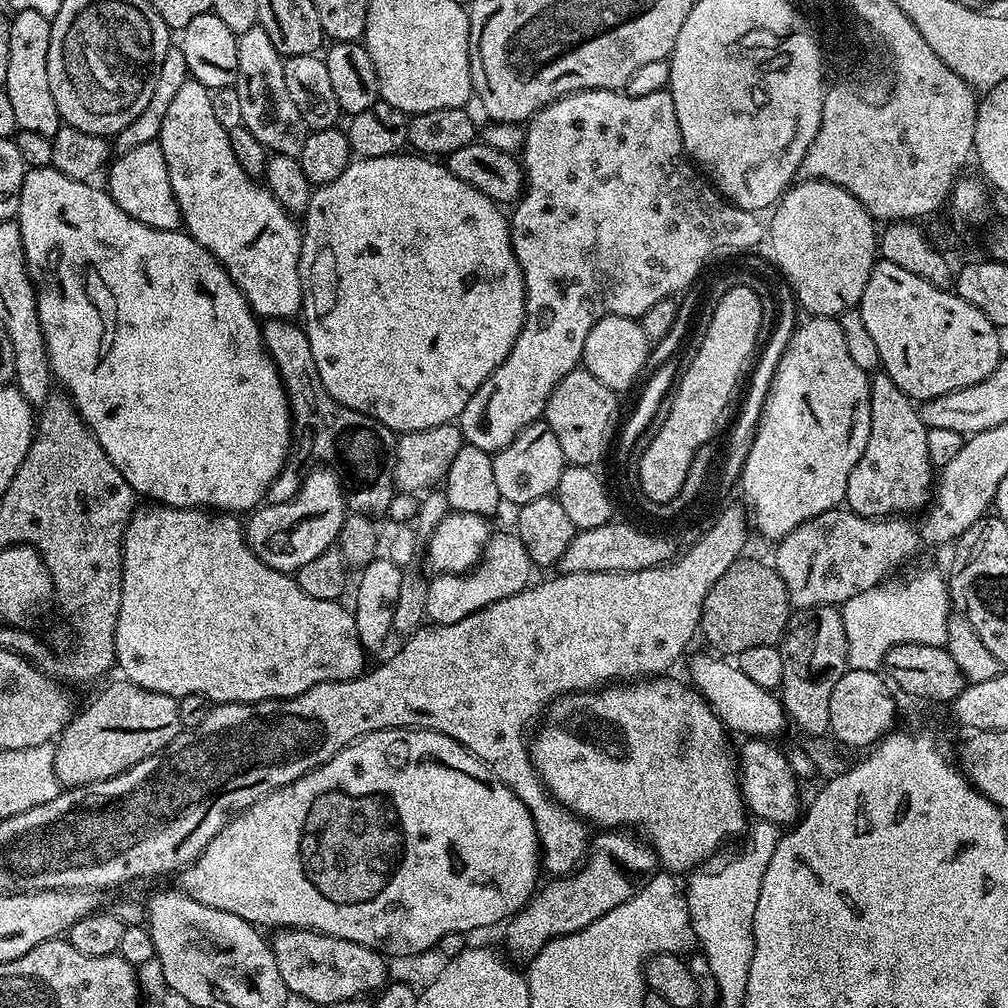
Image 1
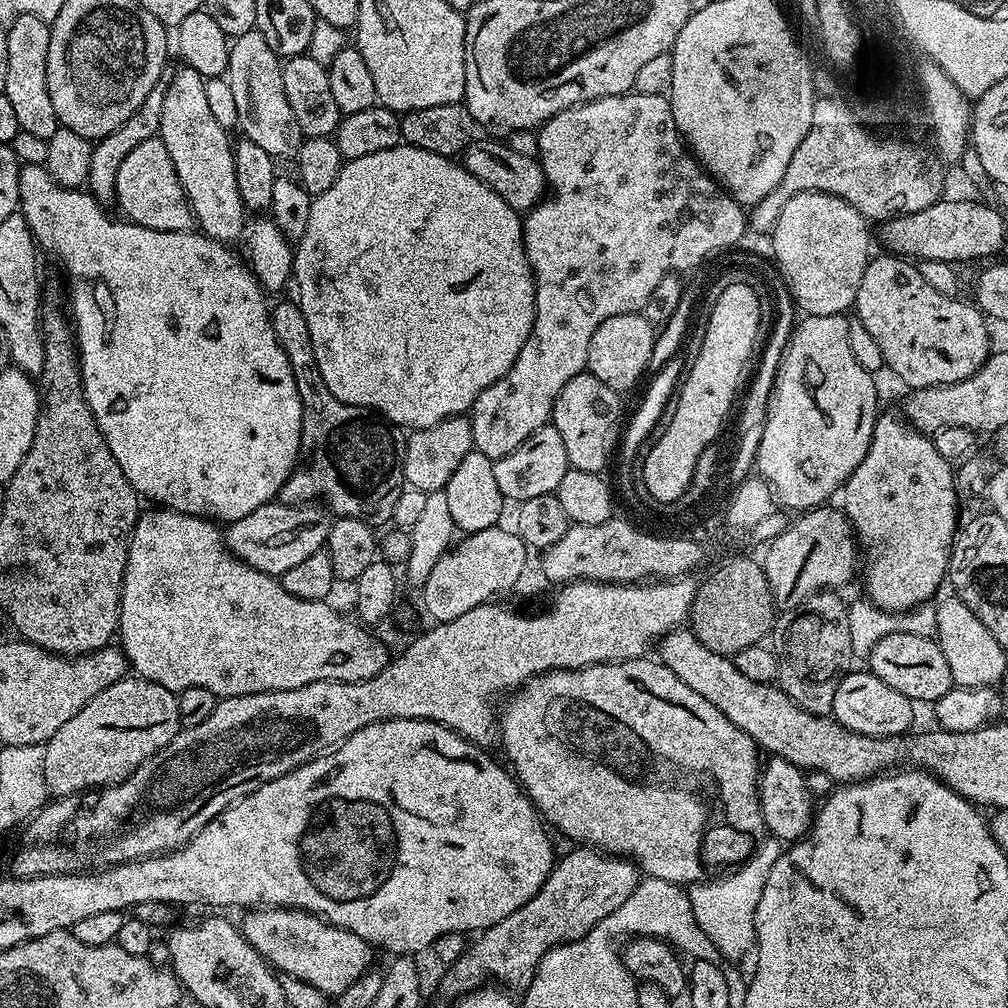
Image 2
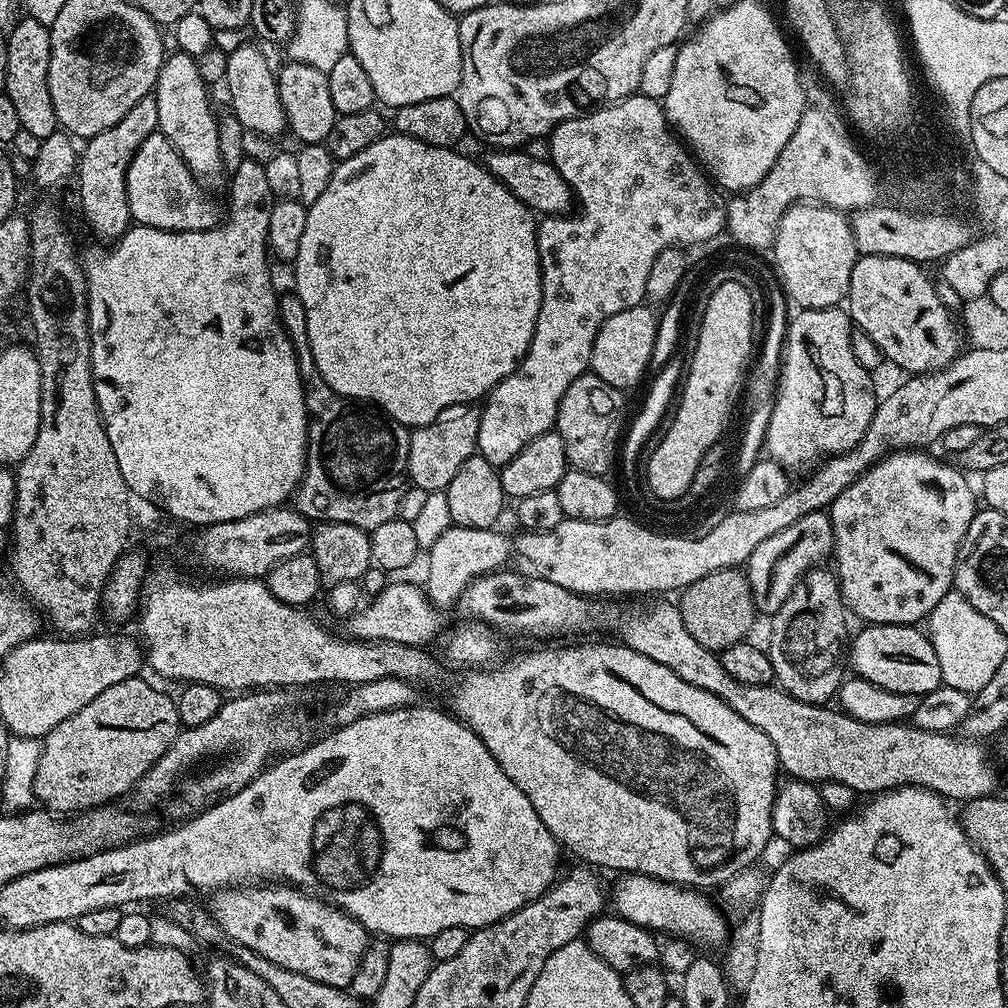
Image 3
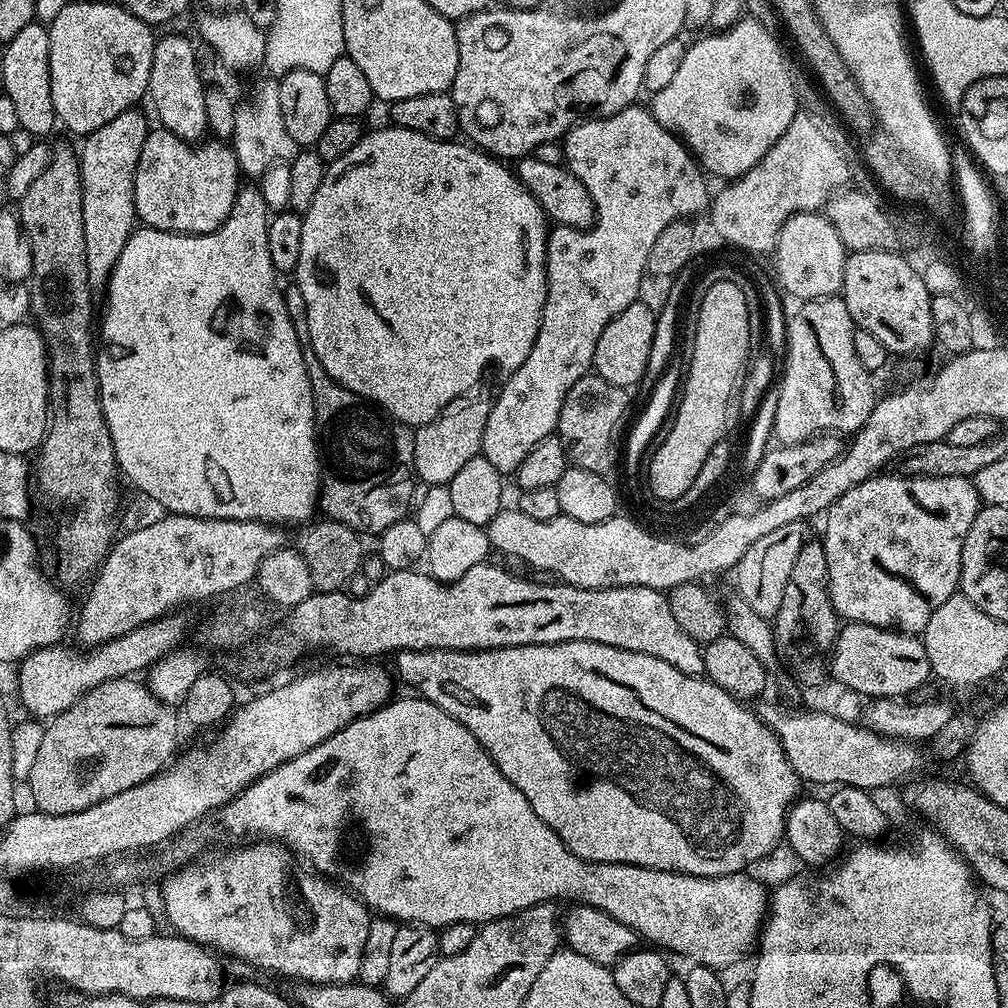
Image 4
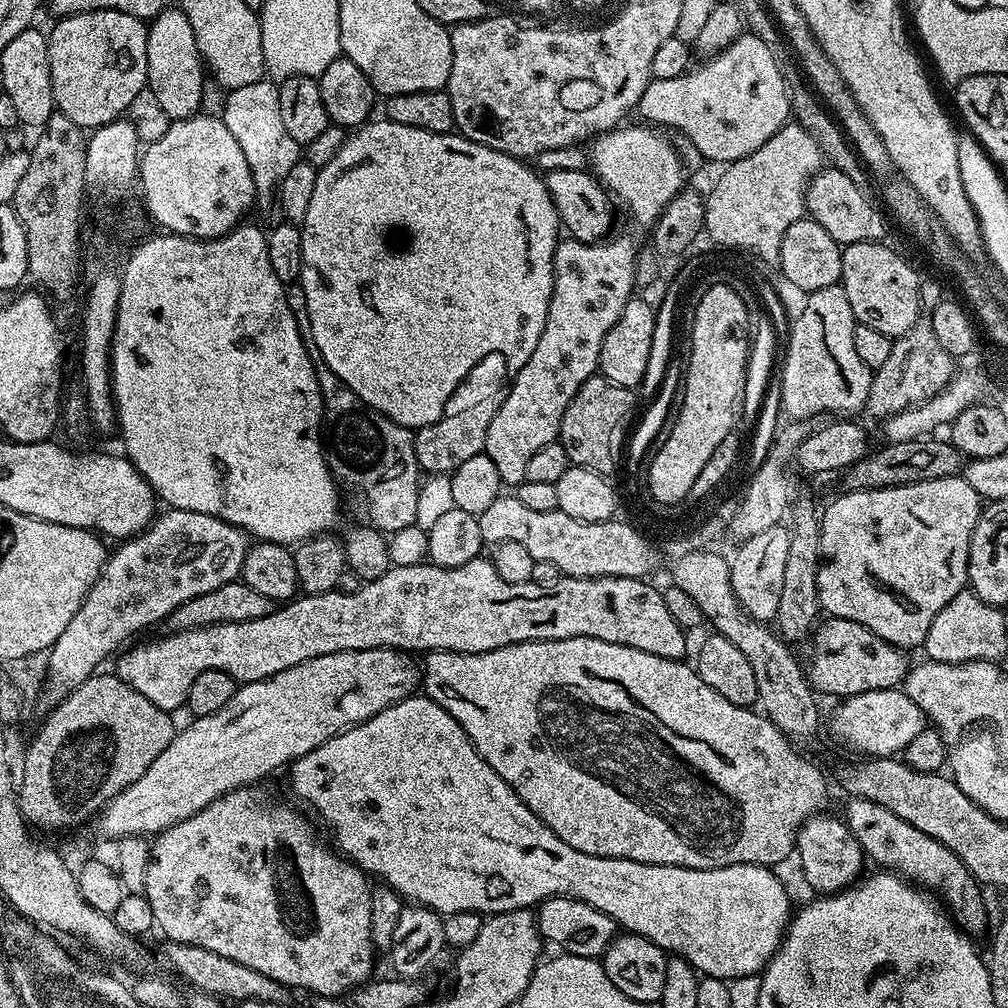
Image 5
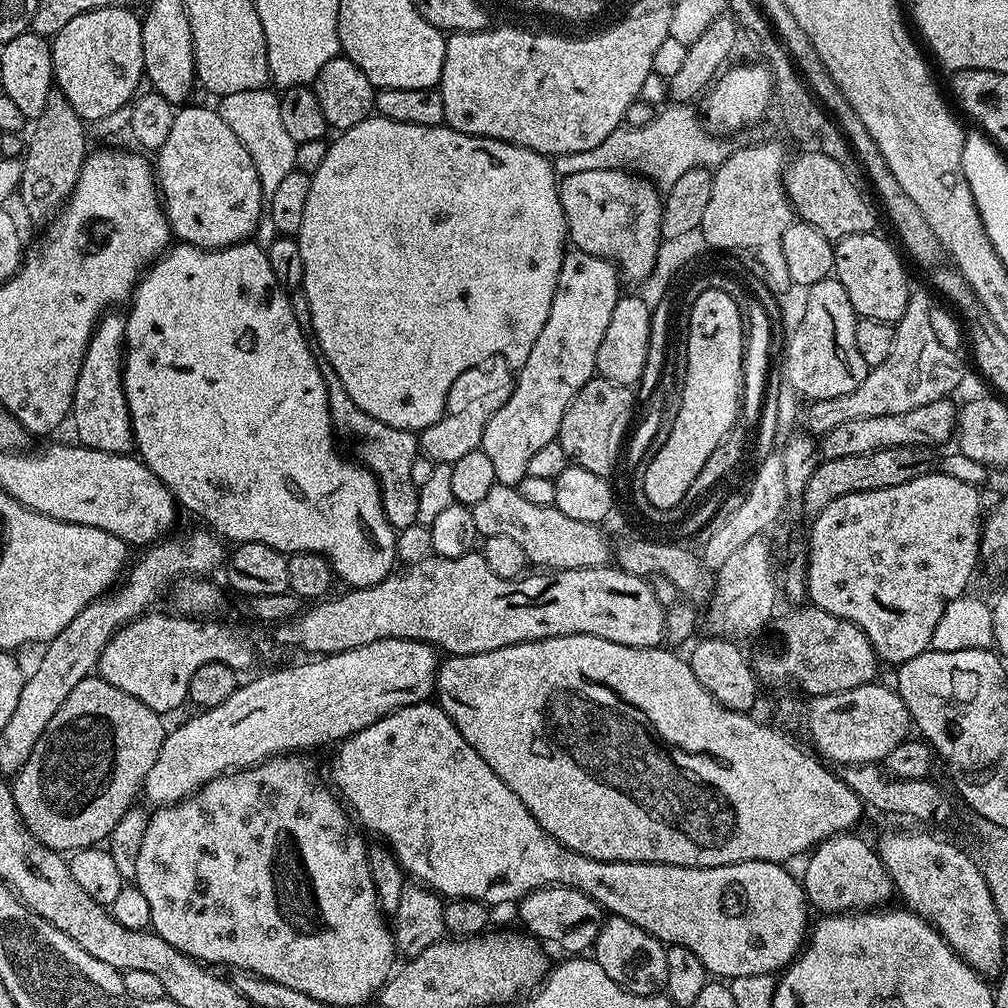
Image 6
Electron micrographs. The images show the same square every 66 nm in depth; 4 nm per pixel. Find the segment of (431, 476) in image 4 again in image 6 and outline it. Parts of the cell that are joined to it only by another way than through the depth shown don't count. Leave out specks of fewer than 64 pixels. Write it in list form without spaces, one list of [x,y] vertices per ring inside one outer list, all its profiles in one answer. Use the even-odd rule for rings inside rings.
[[[491,356],[478,362],[478,366],[470,366],[466,374],[458,374],[454,386],[450,386],[444,416],[419,433],[419,451],[423,455],[425,452],[432,459],[433,465],[452,465],[465,454],[477,451],[482,442],[482,434],[486,434],[486,422],[490,422],[490,418],[502,410],[515,385],[514,369],[505,356]]]

